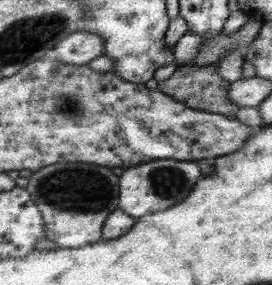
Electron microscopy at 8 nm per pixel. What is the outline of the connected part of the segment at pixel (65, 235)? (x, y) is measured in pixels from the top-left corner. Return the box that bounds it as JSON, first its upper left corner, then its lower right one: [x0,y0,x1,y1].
[24,161,119,249]

